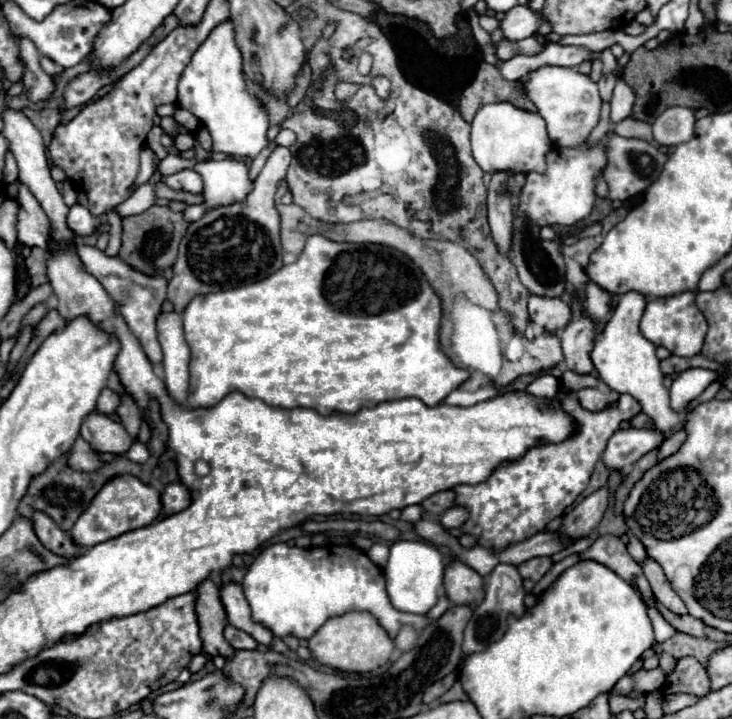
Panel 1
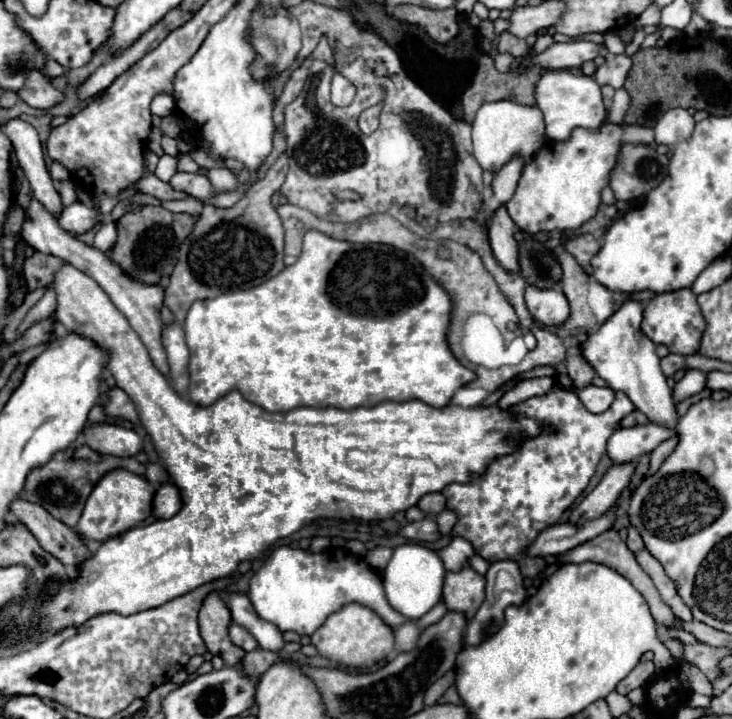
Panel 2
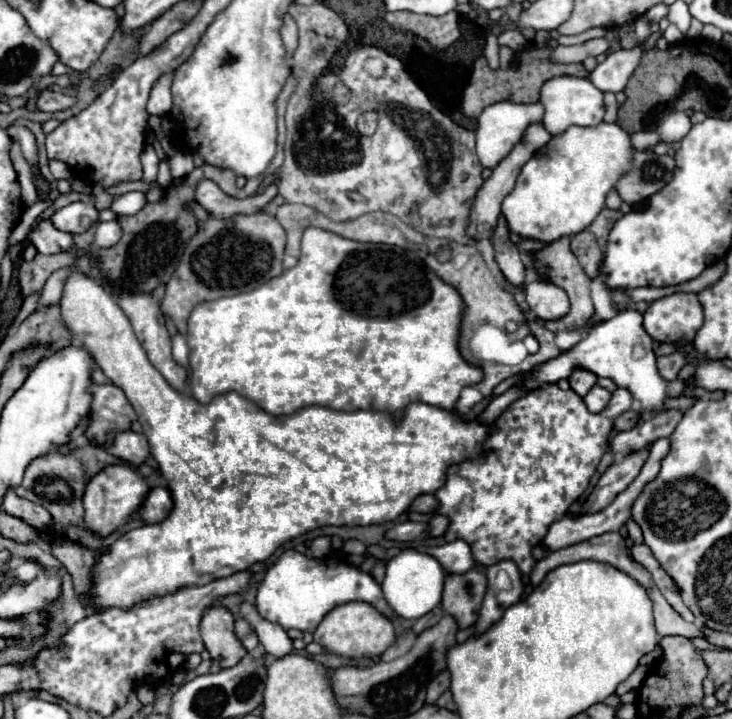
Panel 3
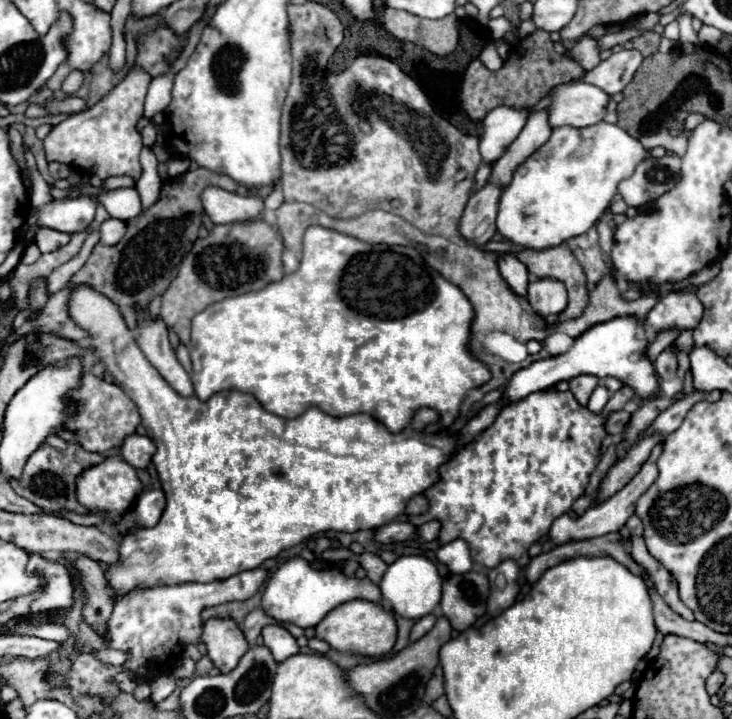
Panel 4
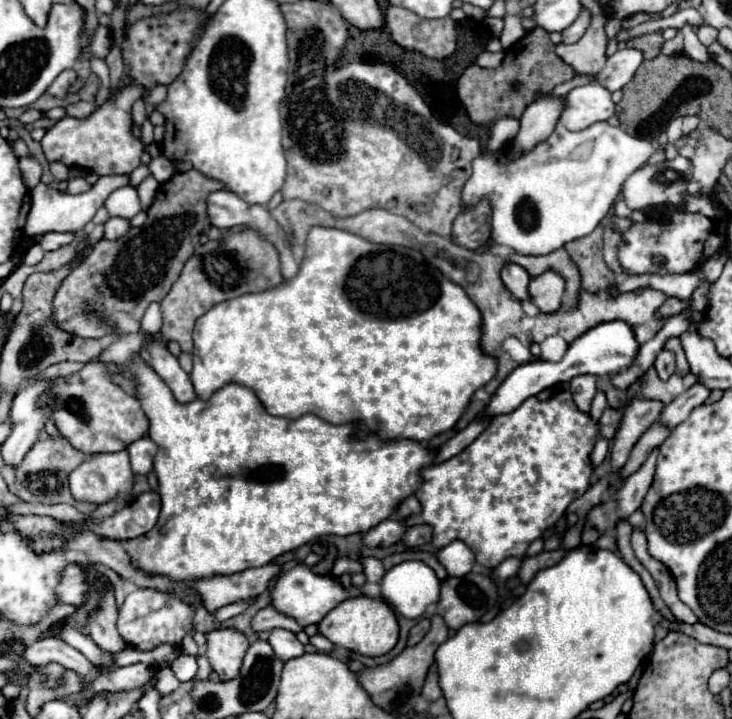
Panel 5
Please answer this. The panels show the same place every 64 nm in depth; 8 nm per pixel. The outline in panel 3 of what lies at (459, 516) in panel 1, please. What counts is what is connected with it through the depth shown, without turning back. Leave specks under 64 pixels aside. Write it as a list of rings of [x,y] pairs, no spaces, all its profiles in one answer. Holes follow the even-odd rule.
[[[436,514],[432,520],[430,520],[430,538],[436,538],[436,536],[442,536],[444,530],[448,526],[448,518],[446,516],[440,516]]]

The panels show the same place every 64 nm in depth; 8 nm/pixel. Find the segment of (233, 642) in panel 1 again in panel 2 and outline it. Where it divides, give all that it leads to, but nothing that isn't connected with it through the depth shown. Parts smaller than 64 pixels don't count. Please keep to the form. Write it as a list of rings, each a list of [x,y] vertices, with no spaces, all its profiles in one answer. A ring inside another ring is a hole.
[[[230,624],[230,640],[232,640],[236,646],[244,648],[246,652],[256,650],[256,638],[254,638],[246,628],[242,628],[242,626],[238,626],[238,624]]]

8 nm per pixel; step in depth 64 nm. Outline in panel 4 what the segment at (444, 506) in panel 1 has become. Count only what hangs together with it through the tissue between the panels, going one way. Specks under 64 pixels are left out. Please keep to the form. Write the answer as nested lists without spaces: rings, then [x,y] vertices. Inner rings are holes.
[[[418,494],[418,496],[414,496],[410,502],[408,502],[408,506],[406,506],[406,514],[410,516],[410,514],[424,514],[428,510],[428,500],[422,496],[422,494]]]

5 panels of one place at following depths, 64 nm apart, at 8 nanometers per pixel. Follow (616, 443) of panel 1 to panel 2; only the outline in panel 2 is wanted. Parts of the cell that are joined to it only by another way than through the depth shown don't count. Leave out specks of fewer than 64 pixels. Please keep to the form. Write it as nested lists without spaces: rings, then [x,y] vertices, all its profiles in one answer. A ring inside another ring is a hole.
[[[644,424],[632,428],[618,428],[608,440],[608,456],[614,462],[630,462],[638,460],[644,454],[650,454],[662,440],[674,436],[672,428],[660,424]]]

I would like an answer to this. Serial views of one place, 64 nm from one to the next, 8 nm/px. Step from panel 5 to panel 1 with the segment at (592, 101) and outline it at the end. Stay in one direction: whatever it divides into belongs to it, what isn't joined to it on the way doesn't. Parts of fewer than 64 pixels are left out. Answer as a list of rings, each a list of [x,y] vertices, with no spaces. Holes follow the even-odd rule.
[[[542,66],[530,74],[526,74],[522,80],[524,90],[528,92],[528,98],[536,104],[540,116],[546,120],[548,136],[554,142],[554,146],[576,146],[584,142],[590,132],[596,128],[600,120],[600,108],[602,100],[598,94],[598,84],[590,80],[590,76],[580,74],[574,68],[562,68],[562,66]]]

